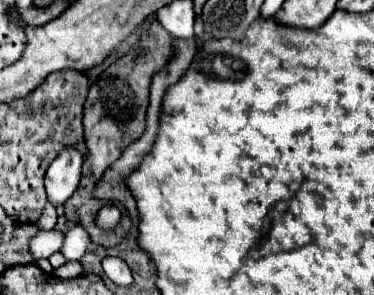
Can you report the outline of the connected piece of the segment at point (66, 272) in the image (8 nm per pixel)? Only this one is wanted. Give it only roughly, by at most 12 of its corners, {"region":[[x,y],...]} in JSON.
{"region":[[68,261],[54,275],[60,279],[74,279],[82,275],[82,265]]}

